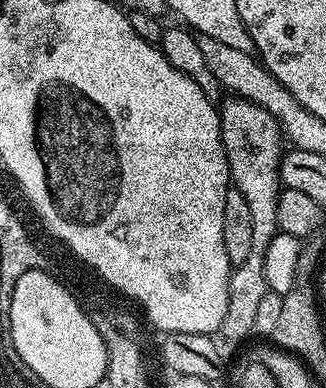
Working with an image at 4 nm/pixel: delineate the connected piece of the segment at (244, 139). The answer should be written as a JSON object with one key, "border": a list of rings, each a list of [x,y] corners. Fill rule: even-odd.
{"border":[[[237,96],[229,97],[228,100],[229,102],[225,106],[221,105],[219,107],[220,135],[222,136],[222,144],[224,145],[226,160],[228,161],[231,185],[238,192],[242,192],[242,196],[246,196],[246,205],[250,207],[250,221],[254,223],[250,227],[254,231],[254,248],[250,248],[250,256],[246,256],[246,260],[242,260],[242,264],[229,273],[226,316],[222,316],[222,324],[218,324],[218,328],[211,335],[214,340],[214,349],[218,351],[218,356],[222,356],[225,360],[231,359],[231,354],[248,337],[253,337],[254,319],[258,312],[260,301],[262,301],[262,296],[266,296],[266,292],[269,290],[266,284],[264,257],[266,256],[266,248],[270,244],[270,240],[278,232],[278,200],[280,199],[280,191],[282,189],[280,181],[280,159],[282,157],[280,142],[282,143],[282,131],[279,124],[274,120],[274,116],[270,116],[270,112],[266,112],[266,108],[258,108],[258,104],[248,102],[246,99]]]}

